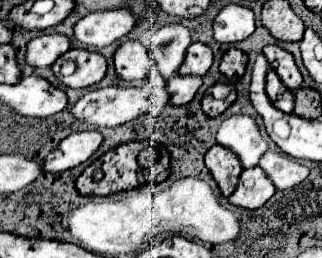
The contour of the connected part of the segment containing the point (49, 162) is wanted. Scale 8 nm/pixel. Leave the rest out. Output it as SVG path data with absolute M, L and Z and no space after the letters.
M81 131L69 135L53 153L49 153L43 163L43 171L61 173L85 163L99 149L103 139L105 137L99 131Z

